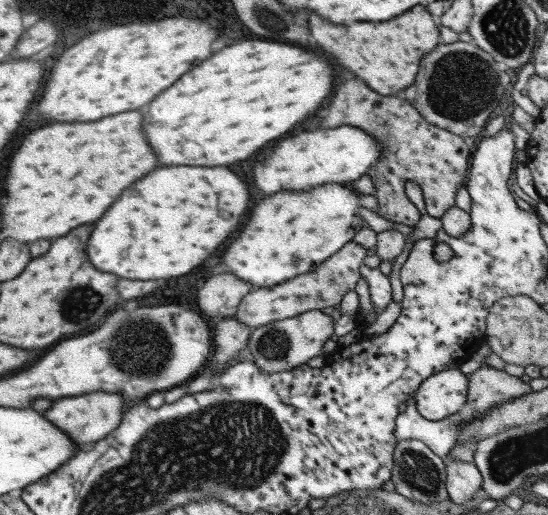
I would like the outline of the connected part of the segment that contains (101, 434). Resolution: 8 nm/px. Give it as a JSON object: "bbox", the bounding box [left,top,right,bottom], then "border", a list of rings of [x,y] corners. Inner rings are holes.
{"bbox":[44,392,123,449],"border":[[[92,392],[88,396],[72,396],[72,398],[60,398],[52,402],[50,410],[44,414],[44,418],[56,428],[60,428],[68,438],[74,438],[73,444],[79,449],[87,449],[108,436],[122,421],[123,401],[122,393]]]}

